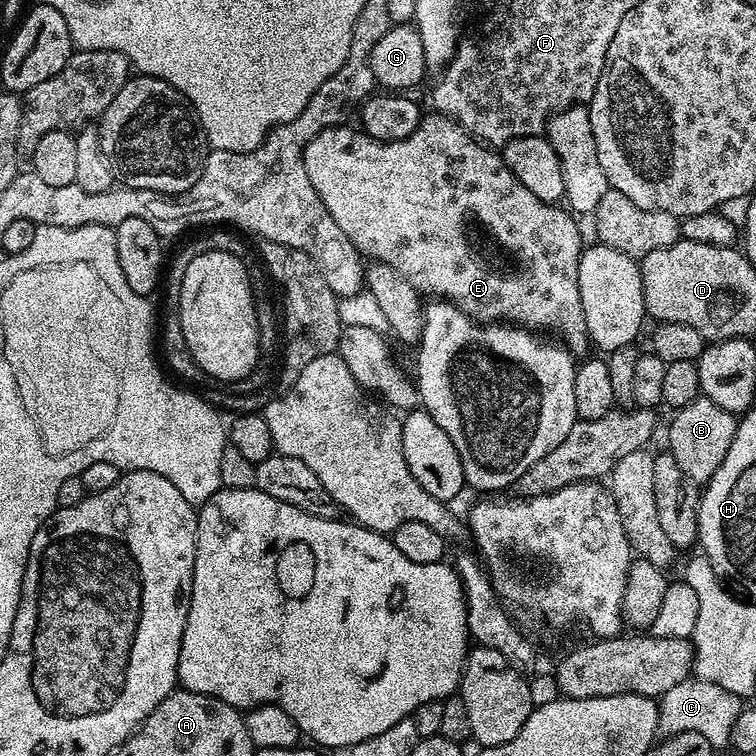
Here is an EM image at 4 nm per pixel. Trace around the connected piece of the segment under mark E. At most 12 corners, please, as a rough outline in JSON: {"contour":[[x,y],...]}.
{"contour":[[449,116],[322,130],[361,257],[477,322],[590,341],[577,217]]}

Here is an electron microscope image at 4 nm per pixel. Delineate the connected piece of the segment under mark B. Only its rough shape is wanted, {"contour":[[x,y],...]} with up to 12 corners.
{"contour":[[698,395],[675,409],[667,451],[697,486],[722,466],[738,423]]}

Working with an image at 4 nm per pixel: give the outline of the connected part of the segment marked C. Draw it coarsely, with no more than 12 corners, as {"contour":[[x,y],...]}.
{"contour":[[689,678],[658,703],[661,737],[731,745],[741,697]]}

